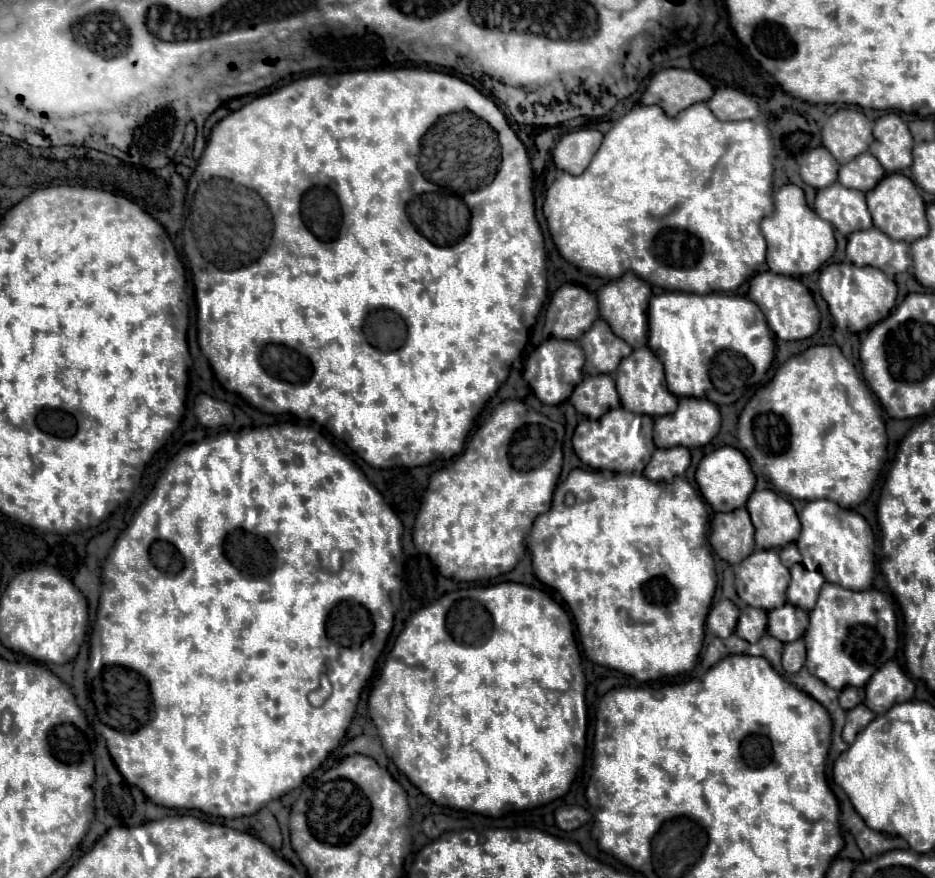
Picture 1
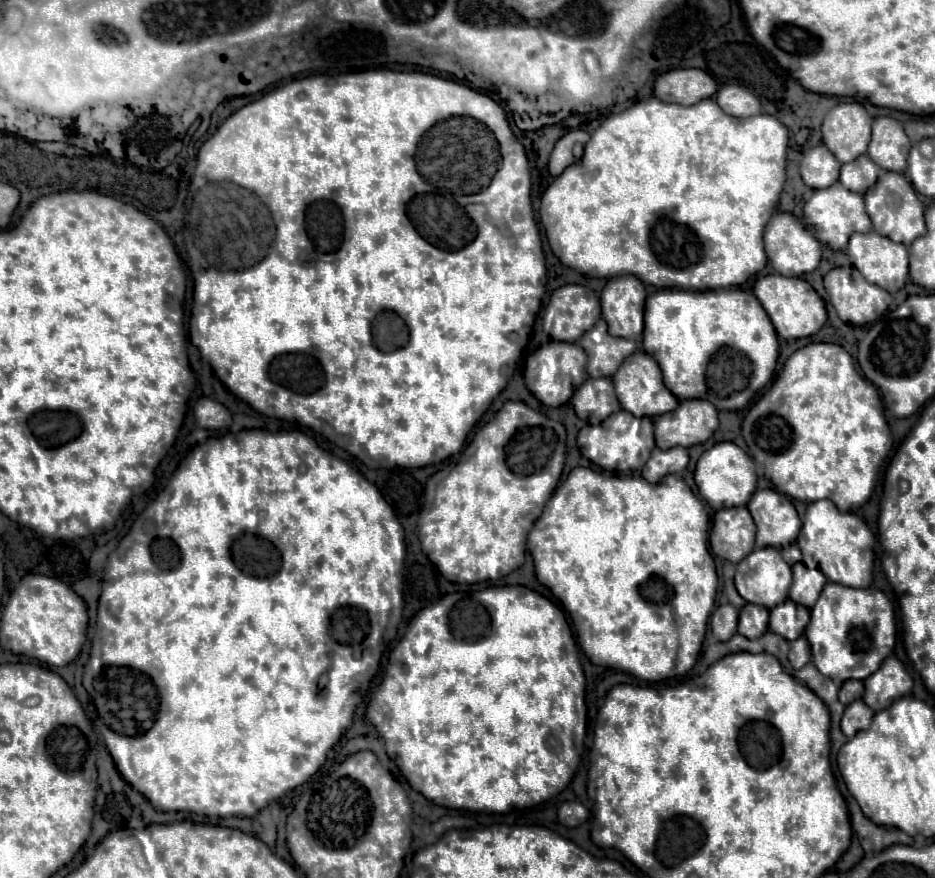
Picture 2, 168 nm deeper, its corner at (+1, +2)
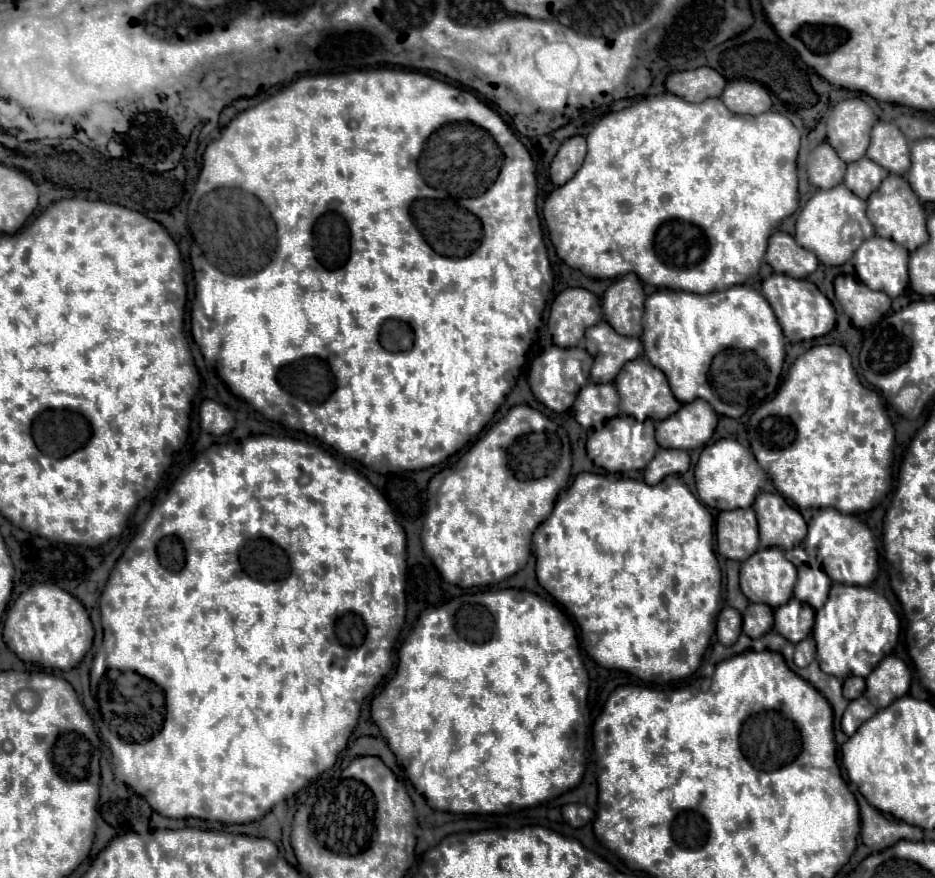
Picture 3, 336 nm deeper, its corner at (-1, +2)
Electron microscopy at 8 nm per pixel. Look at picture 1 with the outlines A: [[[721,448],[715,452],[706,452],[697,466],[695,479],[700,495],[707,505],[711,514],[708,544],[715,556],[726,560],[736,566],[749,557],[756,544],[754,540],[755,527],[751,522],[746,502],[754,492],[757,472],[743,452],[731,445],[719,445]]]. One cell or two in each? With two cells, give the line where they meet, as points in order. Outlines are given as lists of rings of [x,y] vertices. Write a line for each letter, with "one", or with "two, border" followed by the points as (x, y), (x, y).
A: two, border (745, 507), (741, 506), (730, 511), (713, 513)

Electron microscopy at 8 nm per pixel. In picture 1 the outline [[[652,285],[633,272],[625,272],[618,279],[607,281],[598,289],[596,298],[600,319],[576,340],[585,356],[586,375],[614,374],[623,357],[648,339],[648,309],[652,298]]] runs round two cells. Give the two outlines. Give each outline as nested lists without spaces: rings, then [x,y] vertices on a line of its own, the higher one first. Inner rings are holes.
[[[625,272],[618,279],[607,281],[598,289],[596,298],[600,319],[605,320],[615,336],[625,340],[632,348],[645,344],[648,339],[648,309],[652,298],[652,285],[633,272]]]
[[[598,319],[576,340],[585,356],[586,375],[614,374],[623,357],[631,355],[632,346],[611,331],[609,324]]]

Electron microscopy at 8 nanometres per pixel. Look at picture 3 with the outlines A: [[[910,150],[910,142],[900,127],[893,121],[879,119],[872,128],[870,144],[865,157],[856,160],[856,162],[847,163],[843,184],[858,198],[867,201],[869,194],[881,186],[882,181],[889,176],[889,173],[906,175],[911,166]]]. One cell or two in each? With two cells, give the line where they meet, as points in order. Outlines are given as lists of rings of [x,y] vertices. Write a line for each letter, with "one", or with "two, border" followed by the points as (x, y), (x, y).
A: two, border (865, 157), (869, 157), (881, 165), (888, 173)

